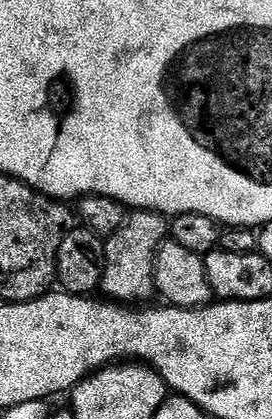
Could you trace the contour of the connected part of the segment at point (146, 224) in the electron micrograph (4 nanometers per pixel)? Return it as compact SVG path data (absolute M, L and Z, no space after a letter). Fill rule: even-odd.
M131 210L122 224L113 231L105 240L106 244L106 268L102 278L101 294L107 300L119 305L142 305L155 298L154 262L158 256L158 250L167 242L170 234L171 220L158 211Z

